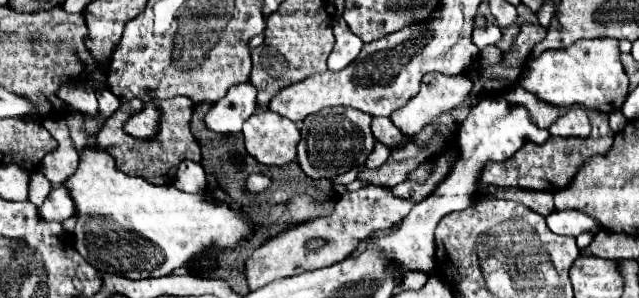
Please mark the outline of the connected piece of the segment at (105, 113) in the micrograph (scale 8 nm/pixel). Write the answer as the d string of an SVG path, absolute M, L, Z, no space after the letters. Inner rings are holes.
M108 88L96 92L99 109L95 115L81 113L73 109L71 115L83 117L83 131L87 135L87 143L79 153L79 167L77 171L65 179L65 187L75 203L75 249L101 273L117 273L129 279L147 279L147 277L163 277L169 275L173 269L183 267L203 255L209 247L217 249L233 249L241 239L253 235L253 223L245 221L237 211L229 209L225 203L217 205L207 201L203 195L189 195L179 191L175 185L153 185L141 177L129 177L121 173L115 165L115 159L101 151L97 145L97 133L103 123L119 109L119 99Z

